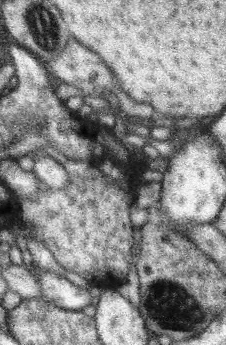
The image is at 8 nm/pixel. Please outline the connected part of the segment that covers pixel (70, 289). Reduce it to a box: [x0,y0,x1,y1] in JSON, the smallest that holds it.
[33,266,91,311]

